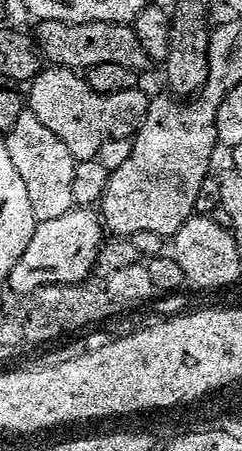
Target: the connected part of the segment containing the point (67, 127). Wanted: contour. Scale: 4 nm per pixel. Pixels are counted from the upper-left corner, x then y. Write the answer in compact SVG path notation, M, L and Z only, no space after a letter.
M44 69L29 84L28 107L45 127L52 129L74 154L75 160L93 159L109 139L133 136L150 111L151 96L142 89L124 89L124 93L101 95L87 85L85 78L62 69Z

